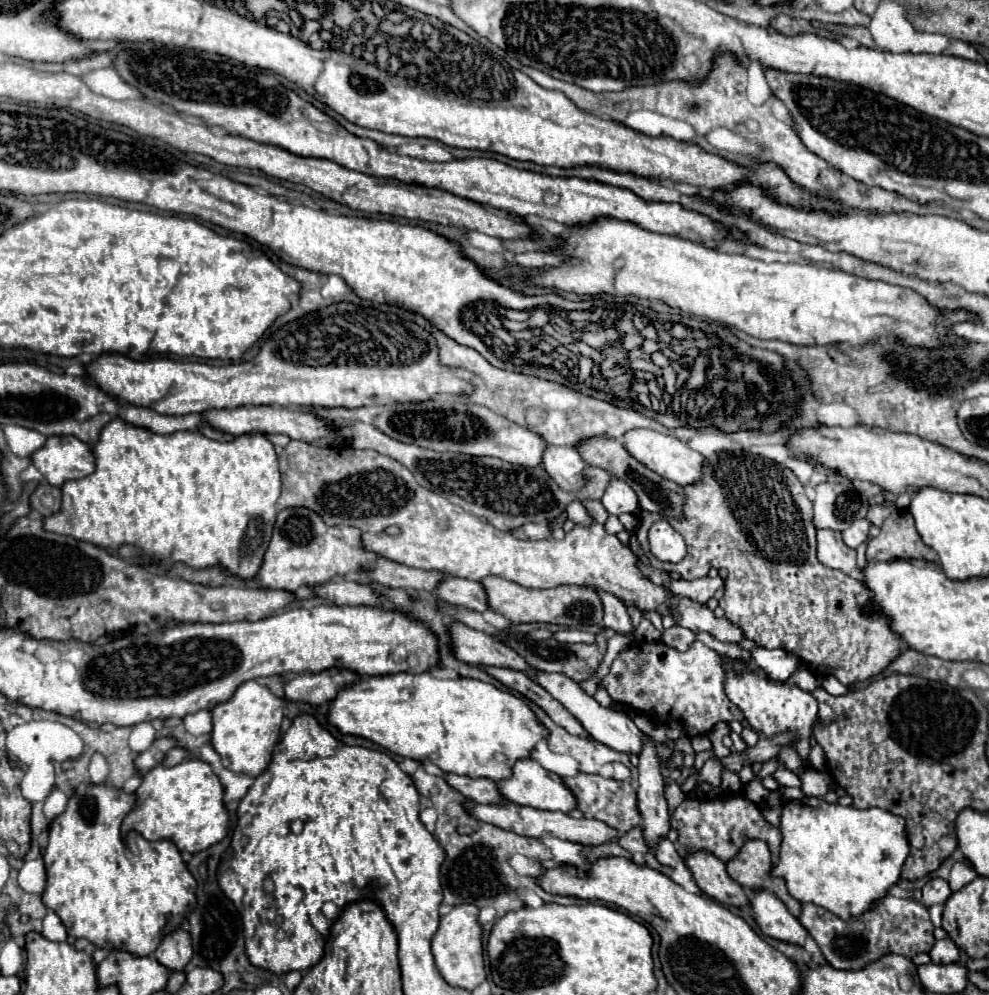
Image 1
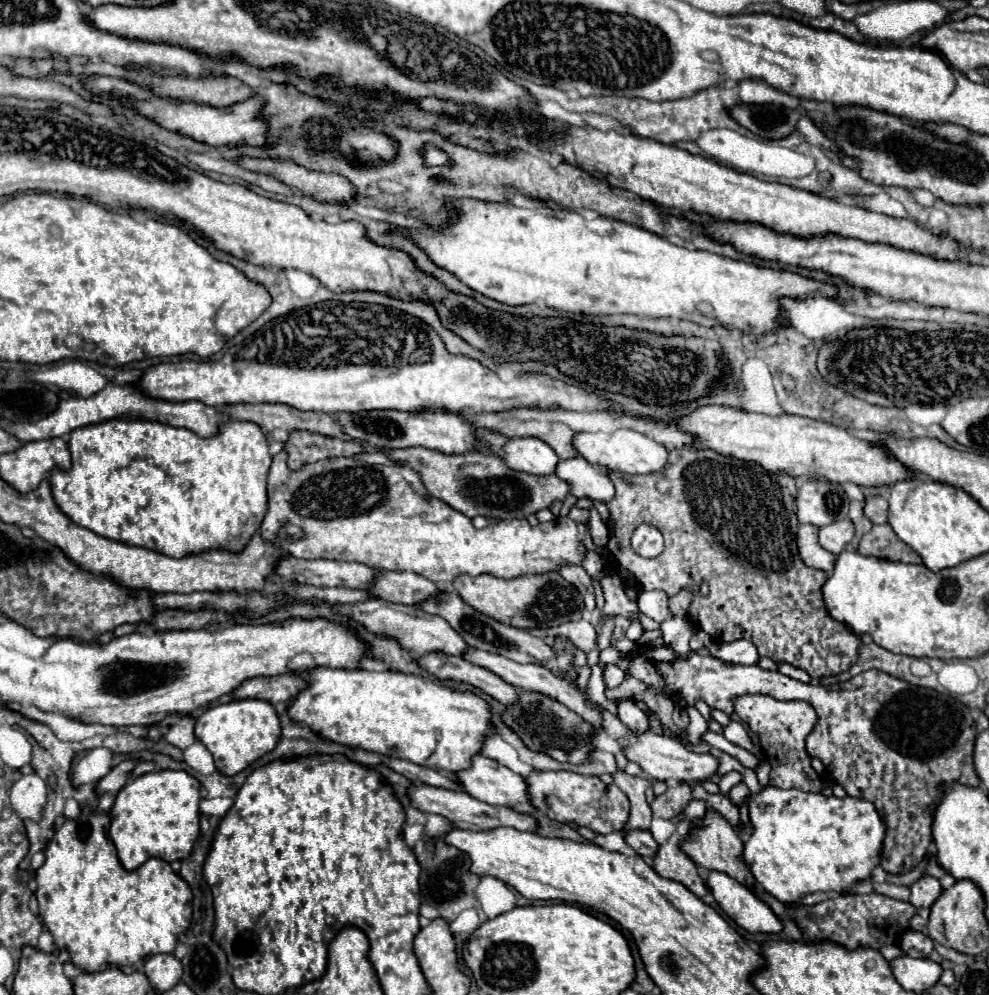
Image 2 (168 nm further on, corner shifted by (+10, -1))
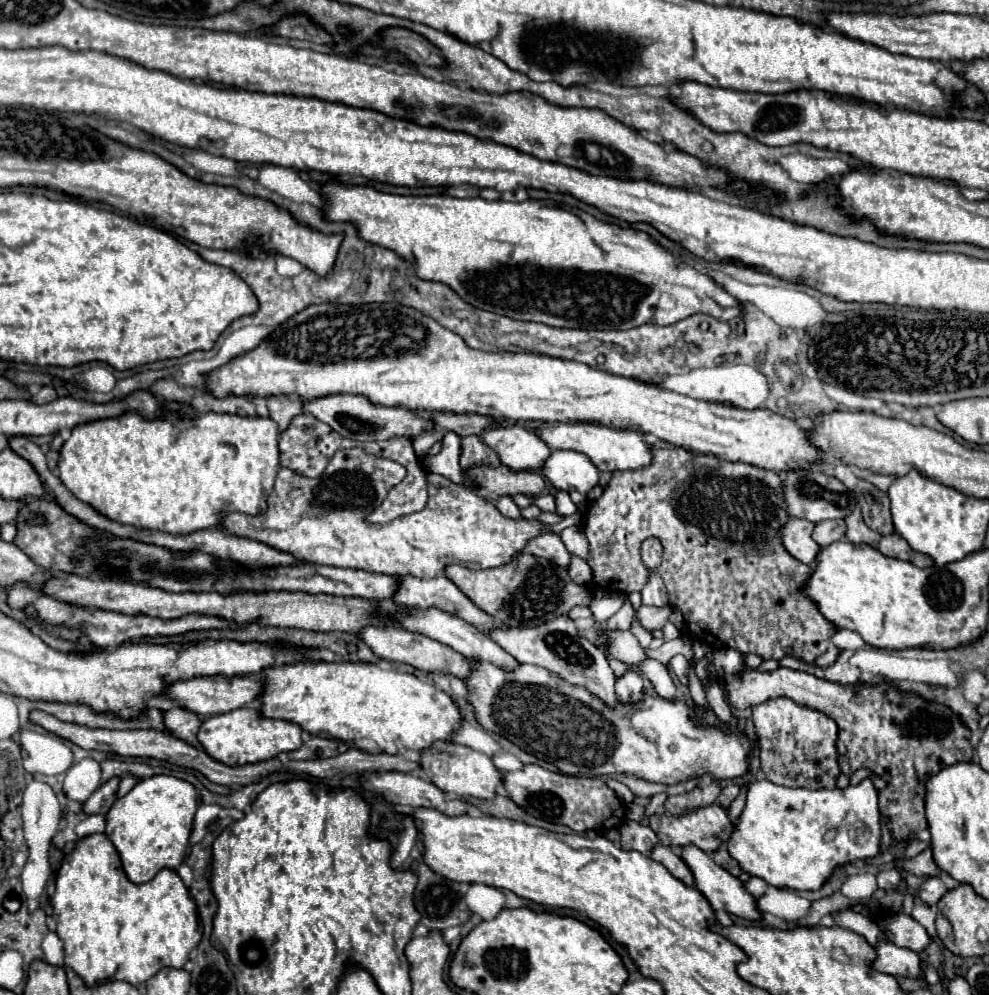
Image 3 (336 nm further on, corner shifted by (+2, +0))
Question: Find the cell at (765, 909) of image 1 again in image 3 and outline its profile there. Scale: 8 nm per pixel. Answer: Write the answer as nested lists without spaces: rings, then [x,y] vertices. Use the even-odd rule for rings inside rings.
[[[684,846],[680,850],[680,856],[688,864],[688,868],[692,870],[692,874],[696,878],[696,888],[706,896],[706,900],[710,902],[710,906],[716,912],[726,910],[728,914],[734,914],[734,916],[740,916],[740,918],[746,918],[746,920],[762,920],[762,912],[756,904],[756,898],[744,888],[740,878],[736,878],[730,872],[726,872],[724,868],[720,868],[706,852],[702,852],[696,846]]]

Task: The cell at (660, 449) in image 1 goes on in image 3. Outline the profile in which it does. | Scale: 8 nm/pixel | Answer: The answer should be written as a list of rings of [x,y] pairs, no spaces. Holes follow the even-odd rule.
[[[572,422],[572,424],[542,424],[540,430],[534,430],[552,450],[576,450],[586,454],[594,466],[604,472],[614,470],[640,470],[652,464],[652,448],[646,444],[644,434],[634,430],[614,430],[600,424],[590,422]]]

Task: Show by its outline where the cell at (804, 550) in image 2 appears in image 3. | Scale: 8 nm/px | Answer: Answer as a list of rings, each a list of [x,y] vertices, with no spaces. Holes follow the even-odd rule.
[[[790,518],[786,526],[782,526],[780,530],[786,550],[794,558],[810,566],[816,564],[816,556],[820,552],[820,546],[812,538],[812,530],[814,530],[814,524],[808,520],[800,520],[800,518]]]

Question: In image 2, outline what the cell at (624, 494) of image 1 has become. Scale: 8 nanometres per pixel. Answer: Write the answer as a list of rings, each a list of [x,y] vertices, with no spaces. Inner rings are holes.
[[[582,457],[572,459],[560,459],[556,467],[556,477],[570,485],[570,493],[574,497],[588,497],[594,501],[610,501],[614,497],[614,485],[612,481],[598,473],[596,467],[592,467]]]

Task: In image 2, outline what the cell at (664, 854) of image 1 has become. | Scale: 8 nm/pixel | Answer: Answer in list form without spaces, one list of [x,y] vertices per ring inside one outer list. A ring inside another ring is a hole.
[[[632,829],[624,835],[624,841],[642,857],[654,857],[658,851],[658,843],[654,841],[650,831],[644,829]]]

